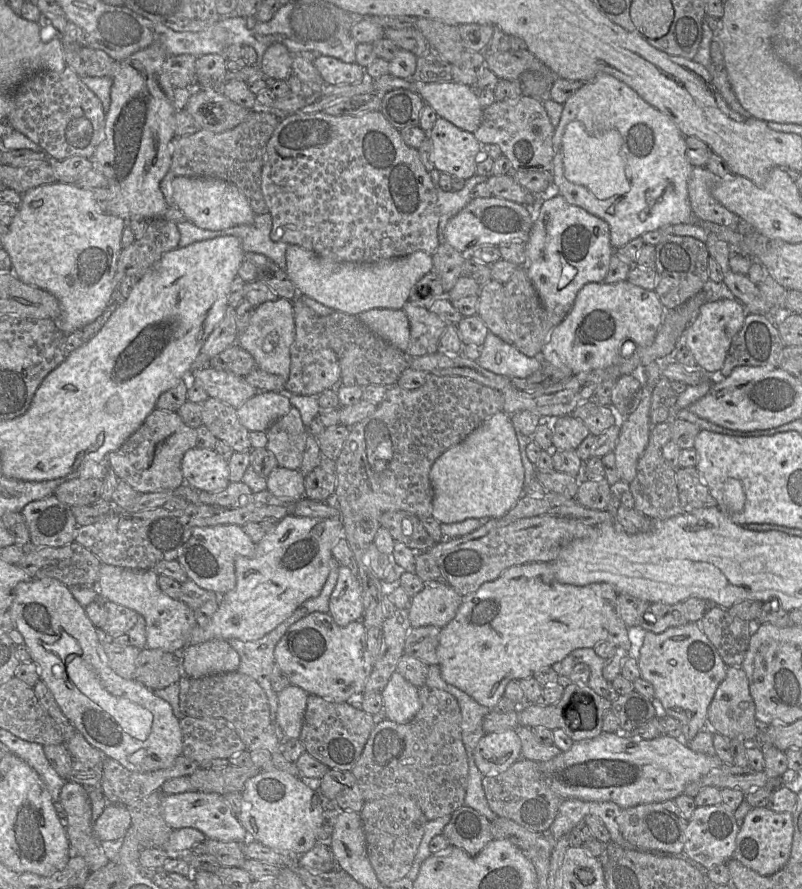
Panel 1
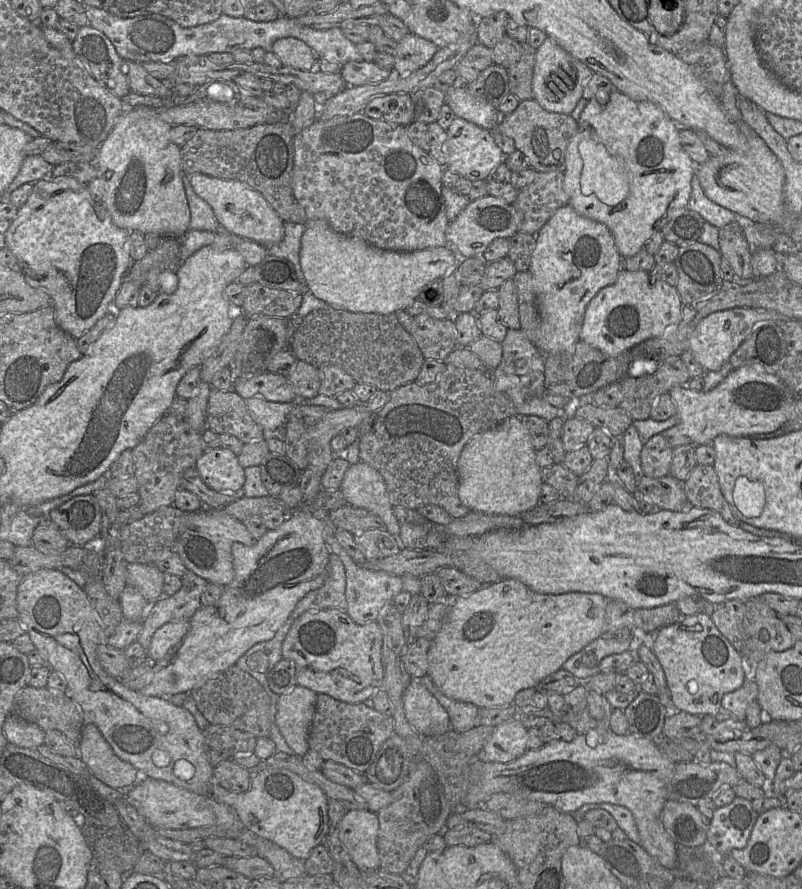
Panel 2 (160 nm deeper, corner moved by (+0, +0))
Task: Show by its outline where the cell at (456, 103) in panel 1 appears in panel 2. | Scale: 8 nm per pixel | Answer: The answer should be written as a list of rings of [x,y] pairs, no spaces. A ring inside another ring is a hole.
[[[467,87],[446,91],[445,104],[452,109],[456,117],[488,130],[493,130],[502,117],[496,107],[472,95]]]

